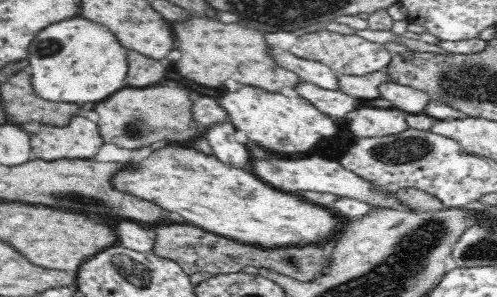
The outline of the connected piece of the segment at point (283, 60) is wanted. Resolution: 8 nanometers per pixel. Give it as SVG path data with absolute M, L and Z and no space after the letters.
M270 45L270 55L274 57L274 61L280 67L294 72L300 81L316 85L321 89L340 91L337 74L327 65L319 61L294 56L291 52L278 47L278 45Z

